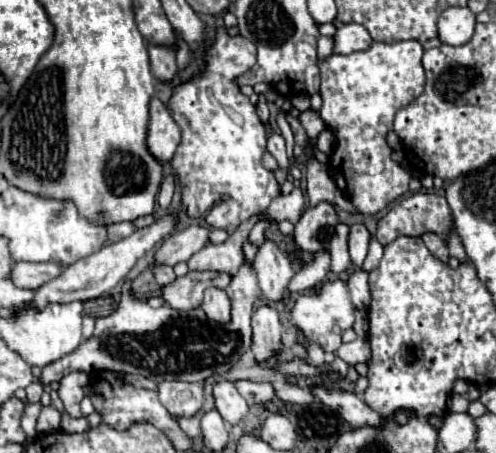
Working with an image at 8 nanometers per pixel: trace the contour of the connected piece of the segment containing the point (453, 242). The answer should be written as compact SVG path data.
M450 235L450 239L448 239L448 251L450 251L450 255L452 257L456 257L460 263L468 263L468 255L466 255L466 251L464 251L464 247L462 247L462 241L460 241L460 237L458 235Z

